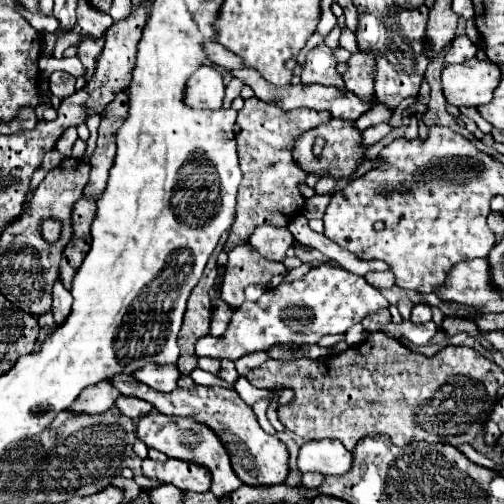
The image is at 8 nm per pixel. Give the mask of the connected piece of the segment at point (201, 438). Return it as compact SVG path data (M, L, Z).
M151 411L149 415L139 419L137 437L147 447L157 449L171 459L179 459L179 461L187 461L187 463L195 463L195 465L205 467L211 473L211 489L209 491L215 497L225 497L243 485L241 479L233 473L229 453L223 447L221 439L215 435L215 431L211 431L203 423L197 423L193 417L173 417L173 415L163 415L159 411Z

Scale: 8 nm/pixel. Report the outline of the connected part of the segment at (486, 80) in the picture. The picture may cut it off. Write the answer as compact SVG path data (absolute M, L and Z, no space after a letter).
M469 59L461 65L447 65L441 73L443 93L457 107L477 107L493 99L501 77L501 67L491 61Z

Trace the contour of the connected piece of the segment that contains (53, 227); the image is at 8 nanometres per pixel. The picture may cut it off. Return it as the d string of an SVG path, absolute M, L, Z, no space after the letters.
M45 219L41 223L41 237L47 241L47 243L55 243L59 241L61 237L61 221L59 219Z

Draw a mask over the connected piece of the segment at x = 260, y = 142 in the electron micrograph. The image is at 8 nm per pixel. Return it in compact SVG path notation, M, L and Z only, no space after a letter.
M257 97L245 101L245 107L239 111L237 117L237 123L241 125L241 133L237 135L237 151L243 179L237 193L237 217L233 229L229 231L225 251L231 251L239 243L245 243L255 227L263 223L287 227L289 221L301 213L305 197L299 193L299 183L305 181L305 173L301 173L301 169L293 165L289 149L293 149L293 141L301 133L321 123L319 117L319 111L305 107L285 111L277 105L263 103Z

